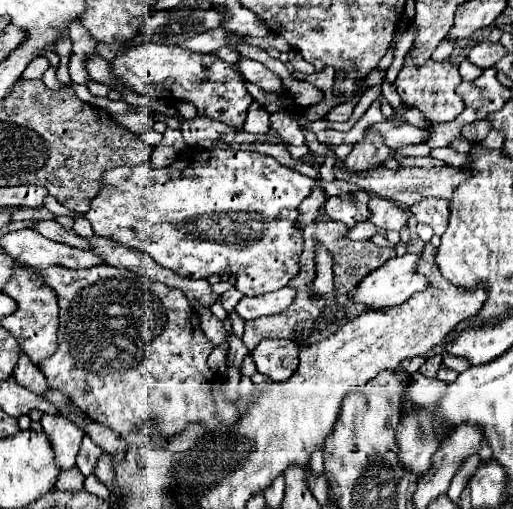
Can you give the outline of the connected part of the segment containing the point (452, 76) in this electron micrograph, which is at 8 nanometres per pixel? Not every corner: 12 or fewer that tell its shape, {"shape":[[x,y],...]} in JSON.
{"shape":[[450,59],[408,67],[396,79],[406,109],[430,125],[464,111],[462,79]]}

